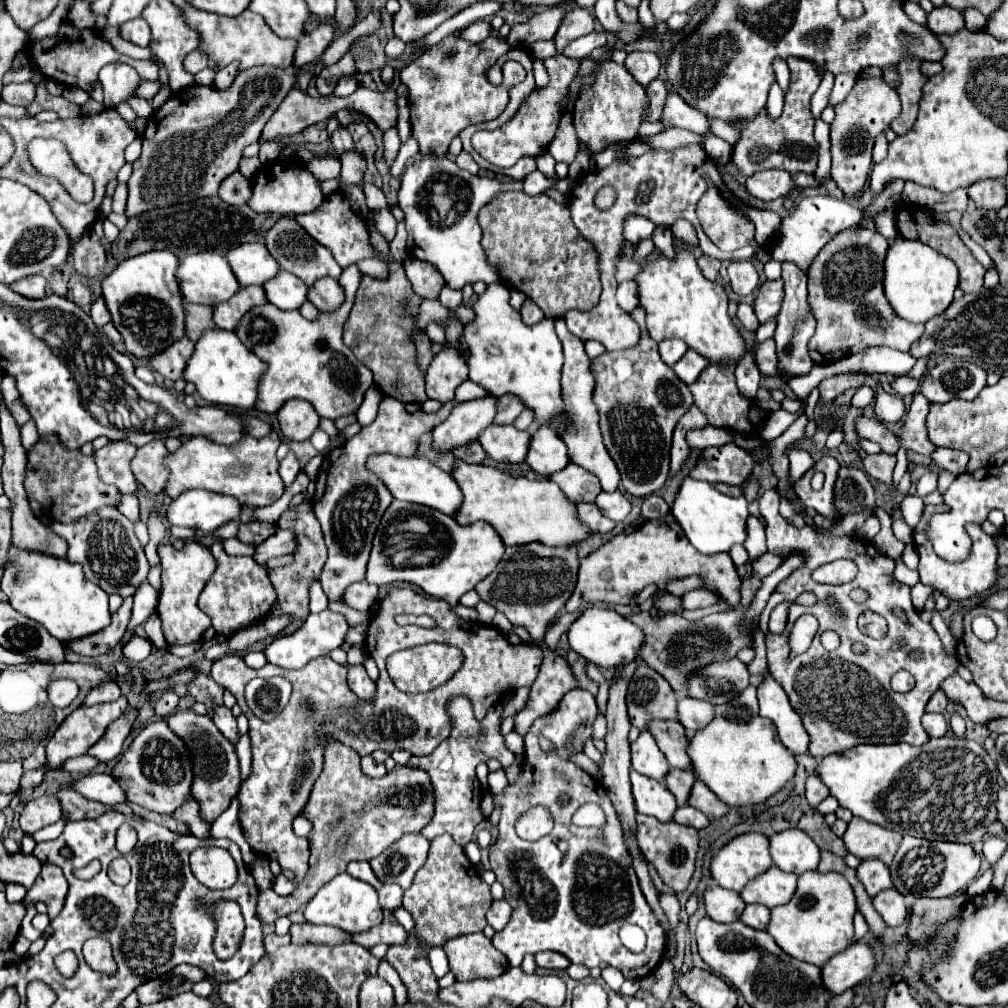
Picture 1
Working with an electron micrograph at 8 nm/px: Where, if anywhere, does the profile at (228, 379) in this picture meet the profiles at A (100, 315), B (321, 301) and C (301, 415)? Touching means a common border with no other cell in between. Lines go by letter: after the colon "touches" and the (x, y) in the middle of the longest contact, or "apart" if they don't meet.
A: apart
B: apart
C: apart

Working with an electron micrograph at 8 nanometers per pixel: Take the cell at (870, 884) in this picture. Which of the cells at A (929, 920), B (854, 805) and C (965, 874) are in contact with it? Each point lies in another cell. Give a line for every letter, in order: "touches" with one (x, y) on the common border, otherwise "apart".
A: apart
B: apart
C: touches (890, 877)

